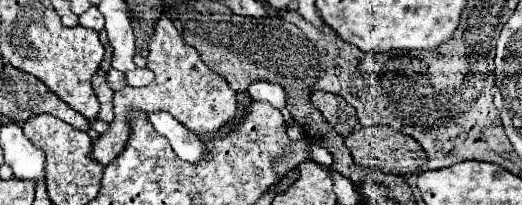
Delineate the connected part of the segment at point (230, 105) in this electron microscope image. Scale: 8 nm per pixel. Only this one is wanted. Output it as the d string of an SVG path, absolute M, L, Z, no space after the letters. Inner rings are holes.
M162 17L156 23L154 35L148 43L148 69L154 71L156 79L146 87L122 87L114 93L114 113L116 119L110 123L108 133L100 135L94 143L96 161L108 165L120 155L130 137L130 117L134 111L154 113L168 111L174 119L178 119L184 127L188 127L196 135L214 133L224 127L236 115L236 91L228 85L224 77L214 73L198 55L198 51L184 43L182 35L176 31L174 21L170 17Z

